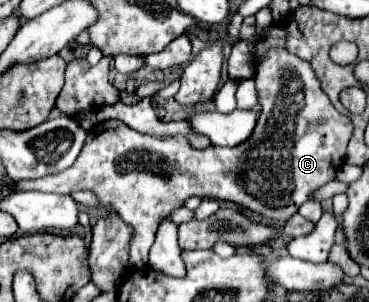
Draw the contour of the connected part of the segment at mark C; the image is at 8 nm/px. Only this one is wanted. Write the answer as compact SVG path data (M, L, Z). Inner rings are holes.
M272 23L264 35L254 35L246 41L256 61L256 91L258 103L262 105L262 111L260 105L252 107L252 111L260 115L258 125L246 143L238 147L208 147L212 143L208 143L204 135L192 133L186 121L160 121L146 99L136 105L116 103L102 107L96 113L98 121L104 123L98 123L90 131L82 153L70 169L34 181L20 181L16 191L64 195L92 191L102 205L114 207L120 217L134 227L130 267L146 267L150 251L150 267L172 277L186 277L186 265L182 261L182 249L178 247L178 225L172 219L162 219L182 207L188 197L196 195L236 203L260 215L266 223L286 223L298 213L302 203L312 199L316 189L336 179L338 169L344 165L346 147L352 137L350 117L334 109L328 95L322 91L312 65L292 55L286 49L286 39L286 27ZM172 135L184 135L188 141ZM188 143L206 149L194 149Z

